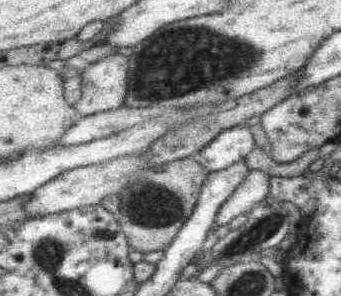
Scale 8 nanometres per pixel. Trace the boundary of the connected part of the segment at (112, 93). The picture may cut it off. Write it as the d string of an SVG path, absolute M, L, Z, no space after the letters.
M111 54L81 73L82 99L75 105L79 117L120 109L130 95L130 56Z

